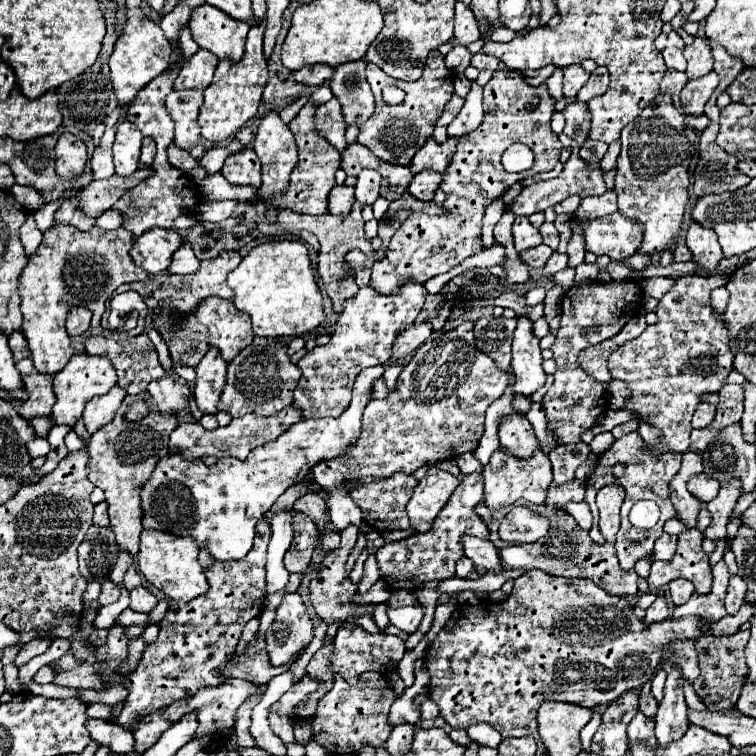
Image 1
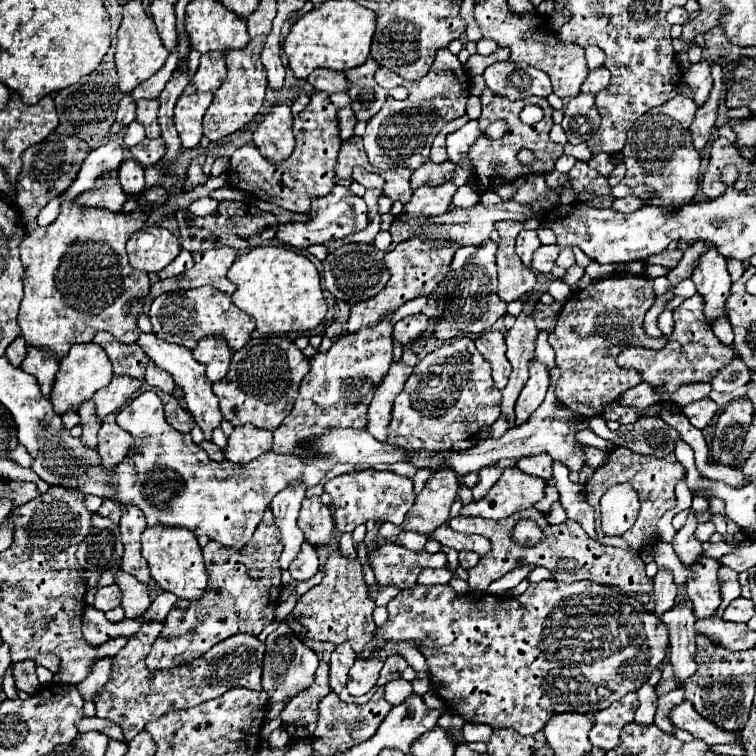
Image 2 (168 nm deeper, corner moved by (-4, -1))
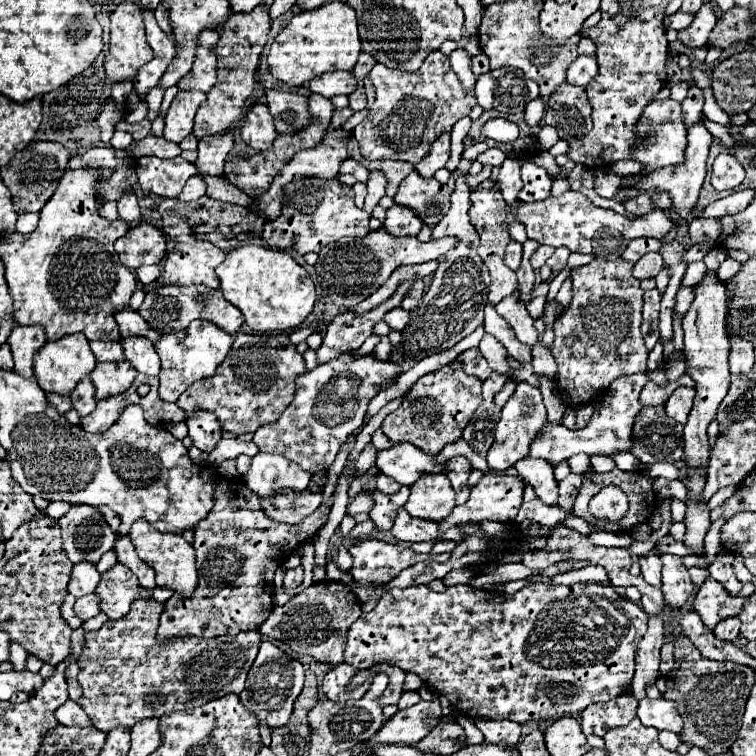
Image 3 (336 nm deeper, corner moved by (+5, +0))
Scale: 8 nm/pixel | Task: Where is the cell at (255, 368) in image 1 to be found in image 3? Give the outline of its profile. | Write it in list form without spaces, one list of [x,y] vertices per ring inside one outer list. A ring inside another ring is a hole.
[[[237,333],[235,343],[225,357],[225,361],[217,367],[217,373],[209,379],[195,381],[177,401],[177,405],[191,413],[195,409],[213,411],[223,429],[241,433],[255,433],[259,427],[277,421],[281,417],[285,405],[293,399],[295,377],[305,373],[303,355],[295,351],[295,345],[283,333],[263,333],[263,335],[247,335]]]

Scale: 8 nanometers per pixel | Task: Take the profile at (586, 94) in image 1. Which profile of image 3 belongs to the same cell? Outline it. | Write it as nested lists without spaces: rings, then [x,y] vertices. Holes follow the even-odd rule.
[[[579,55],[577,61],[569,67],[567,83],[587,87],[597,77],[597,73],[599,73],[599,67],[597,67],[595,55]]]

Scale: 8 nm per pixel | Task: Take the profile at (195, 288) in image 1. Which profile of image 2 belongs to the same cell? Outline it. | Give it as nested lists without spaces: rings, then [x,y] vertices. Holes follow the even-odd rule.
[[[224,246],[224,248],[204,250],[204,252],[198,252],[192,256],[194,256],[194,266],[190,270],[182,272],[182,276],[158,280],[150,288],[148,298],[156,298],[156,296],[164,294],[166,290],[186,290],[186,288],[198,288],[204,284],[210,284],[210,286],[214,286],[226,294],[232,294],[236,290],[236,286],[226,278],[228,268],[236,260],[234,248]]]

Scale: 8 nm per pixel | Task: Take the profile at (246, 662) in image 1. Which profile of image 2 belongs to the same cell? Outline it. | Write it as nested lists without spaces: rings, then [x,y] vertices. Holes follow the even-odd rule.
[[[146,620],[140,630],[128,638],[126,646],[112,658],[112,672],[102,686],[98,698],[94,700],[96,716],[110,718],[114,724],[118,724],[124,732],[124,740],[130,742],[138,732],[144,730],[144,726],[152,718],[160,718],[162,714],[170,710],[180,708],[192,708],[206,700],[222,696],[226,690],[232,688],[250,688],[250,690],[262,690],[262,656],[264,656],[264,644],[250,634],[236,634],[222,642],[218,642],[214,648],[210,648],[202,658],[196,658],[188,666],[172,668],[157,672],[150,672],[144,666],[144,658],[148,656],[156,636],[162,630],[162,622]]]

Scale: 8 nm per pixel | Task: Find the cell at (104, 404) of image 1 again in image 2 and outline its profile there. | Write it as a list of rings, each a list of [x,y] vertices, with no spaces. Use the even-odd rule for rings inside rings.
[[[114,376],[112,382],[106,388],[98,390],[92,398],[98,408],[98,418],[104,418],[110,412],[122,408],[140,386],[142,386],[142,382],[138,382],[130,376]]]

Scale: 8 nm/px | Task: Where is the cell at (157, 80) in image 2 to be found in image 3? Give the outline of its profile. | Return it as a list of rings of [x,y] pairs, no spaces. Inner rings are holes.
[[[147,118],[136,124],[130,124],[122,120],[116,124],[115,130],[129,132],[134,140],[139,140],[150,134],[151,122]]]

